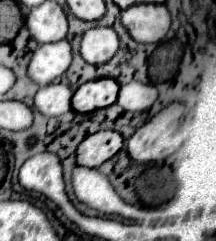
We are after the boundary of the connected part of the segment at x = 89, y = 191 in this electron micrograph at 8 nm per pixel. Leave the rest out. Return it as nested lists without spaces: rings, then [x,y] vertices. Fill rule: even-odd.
[[[80,165],[72,171],[72,187],[78,201],[86,203],[88,207],[106,213],[106,215],[120,215],[124,219],[142,221],[142,209],[128,205],[110,185],[108,177],[98,169],[84,169]]]

